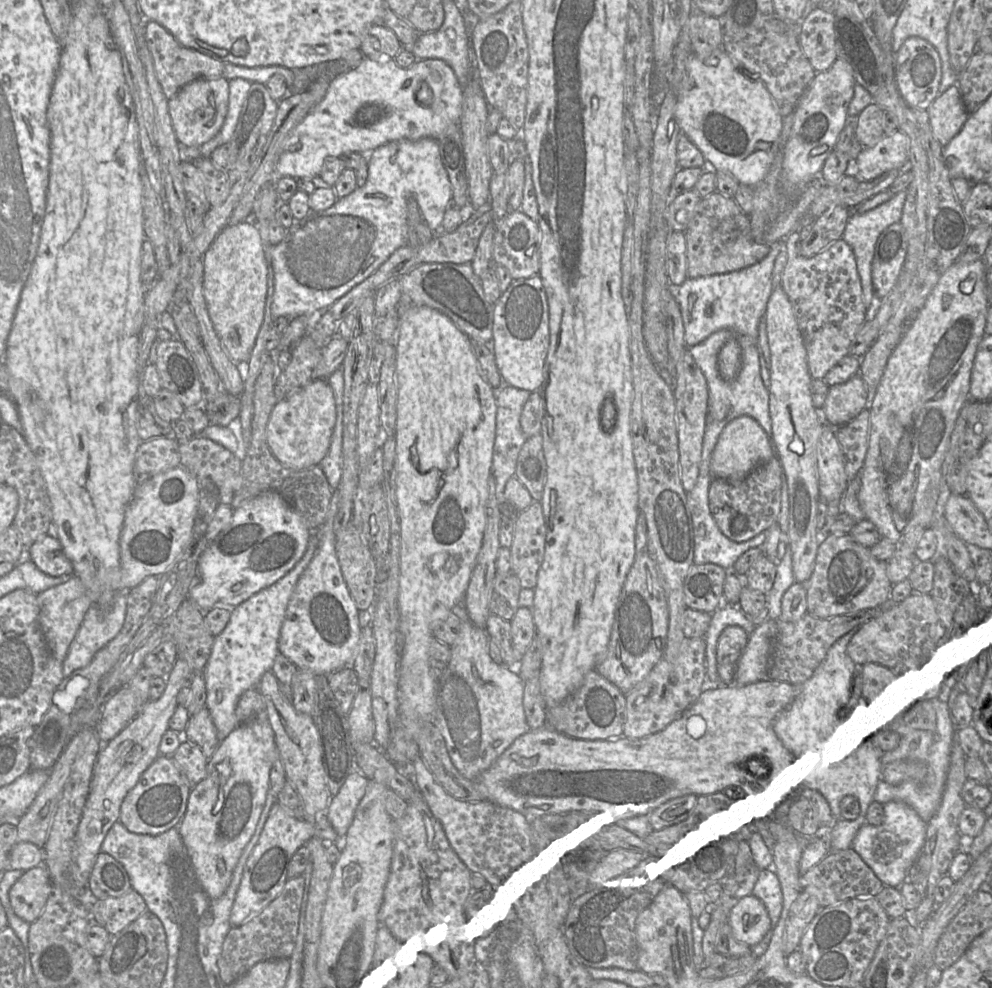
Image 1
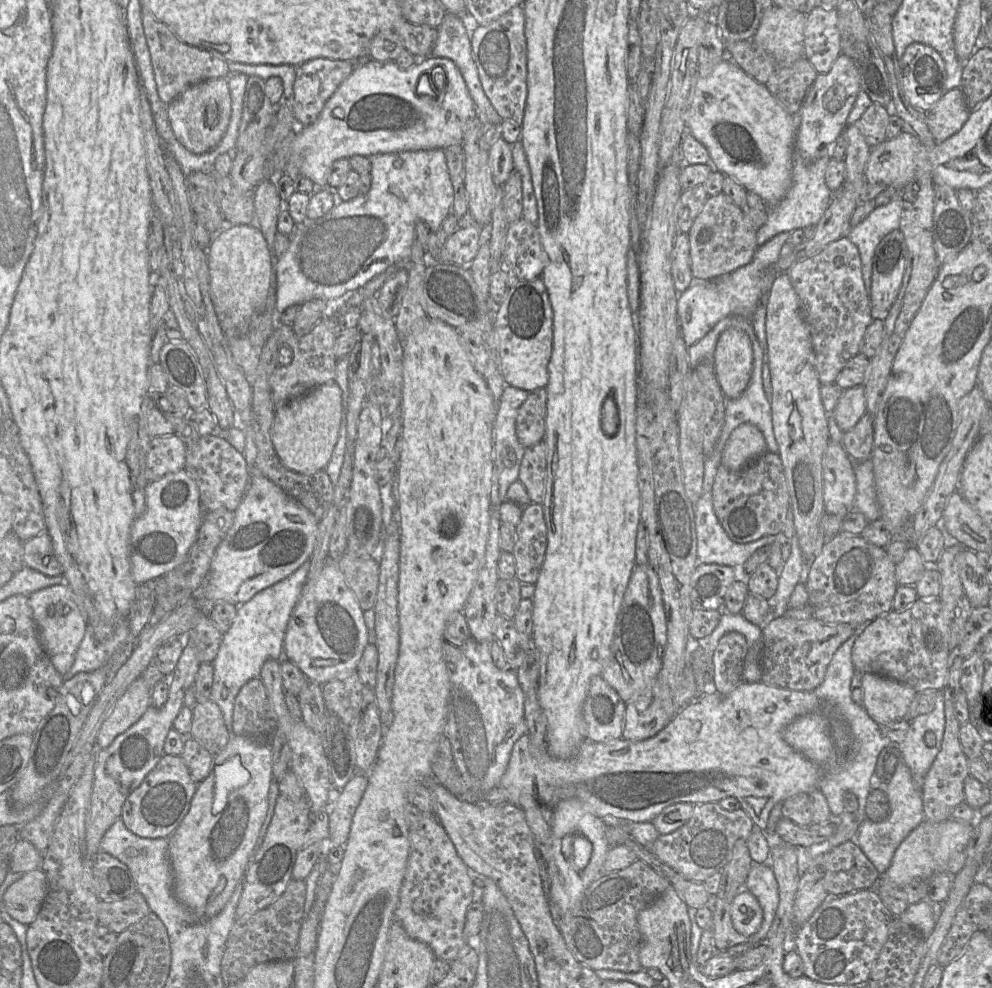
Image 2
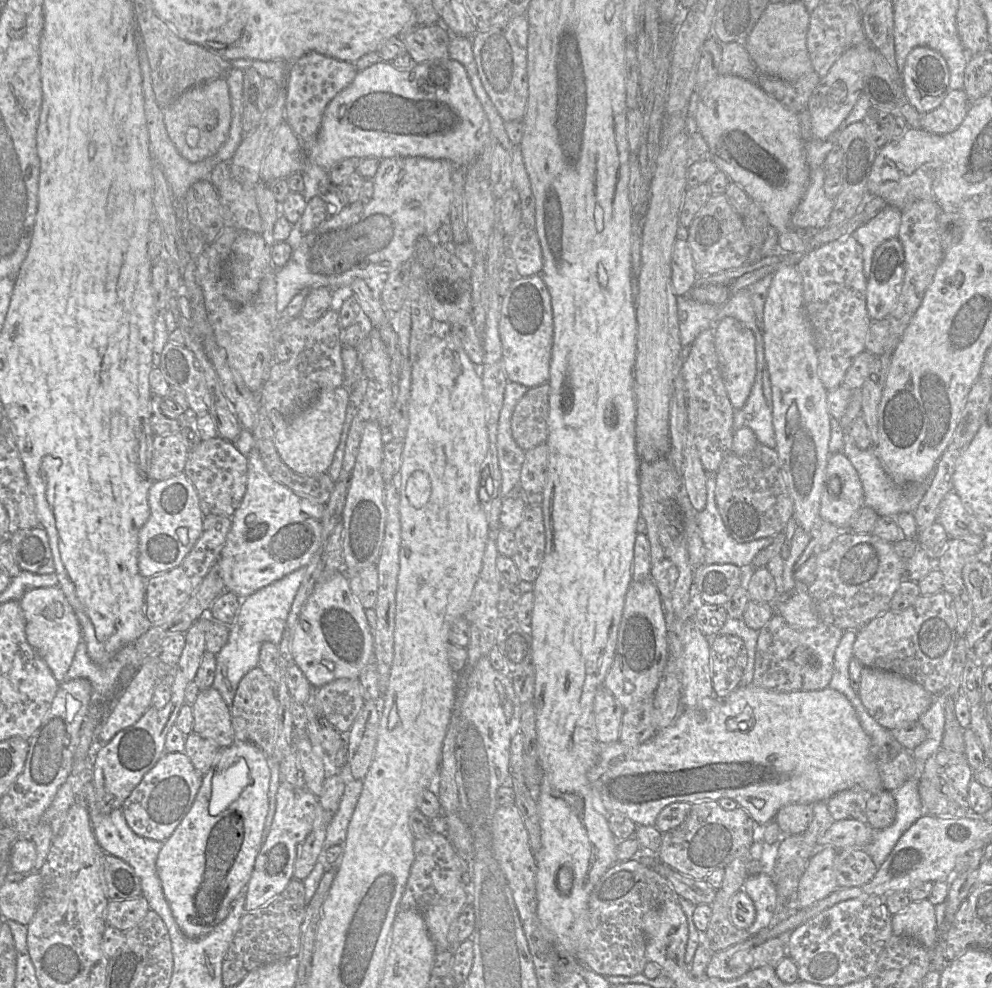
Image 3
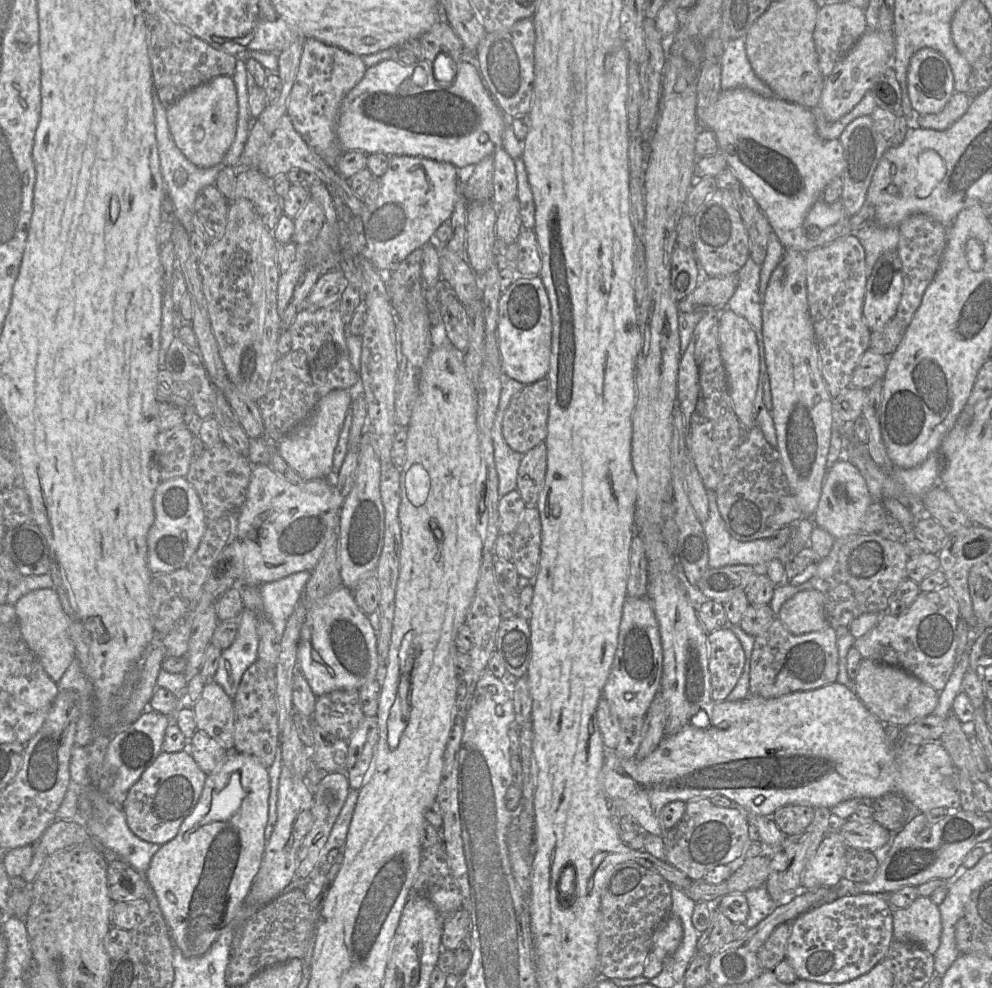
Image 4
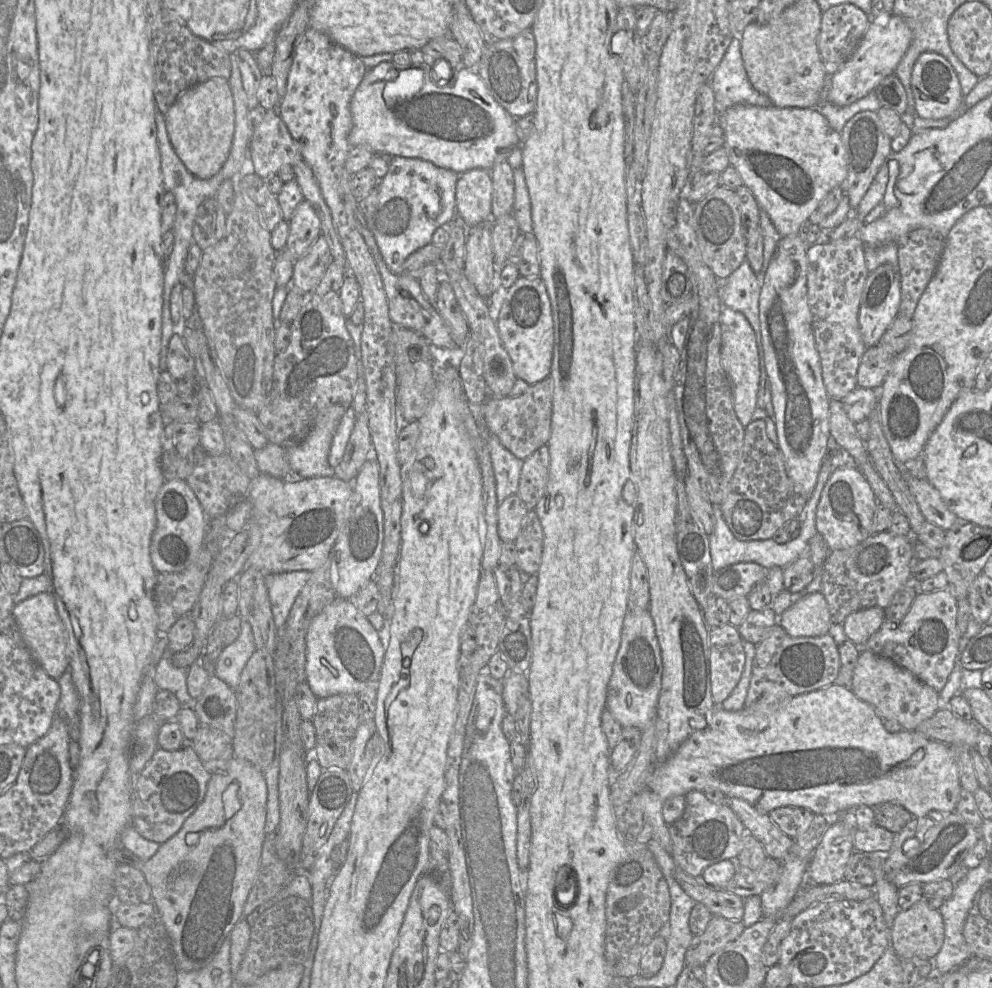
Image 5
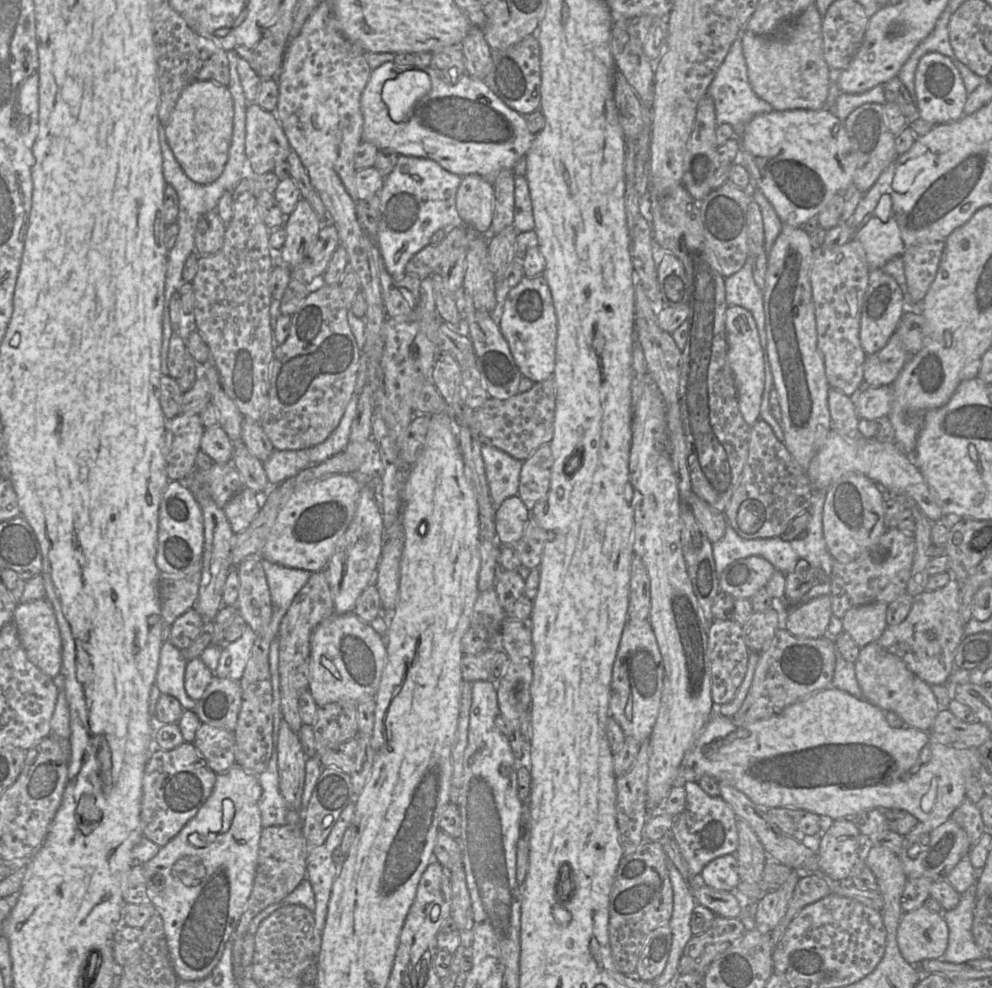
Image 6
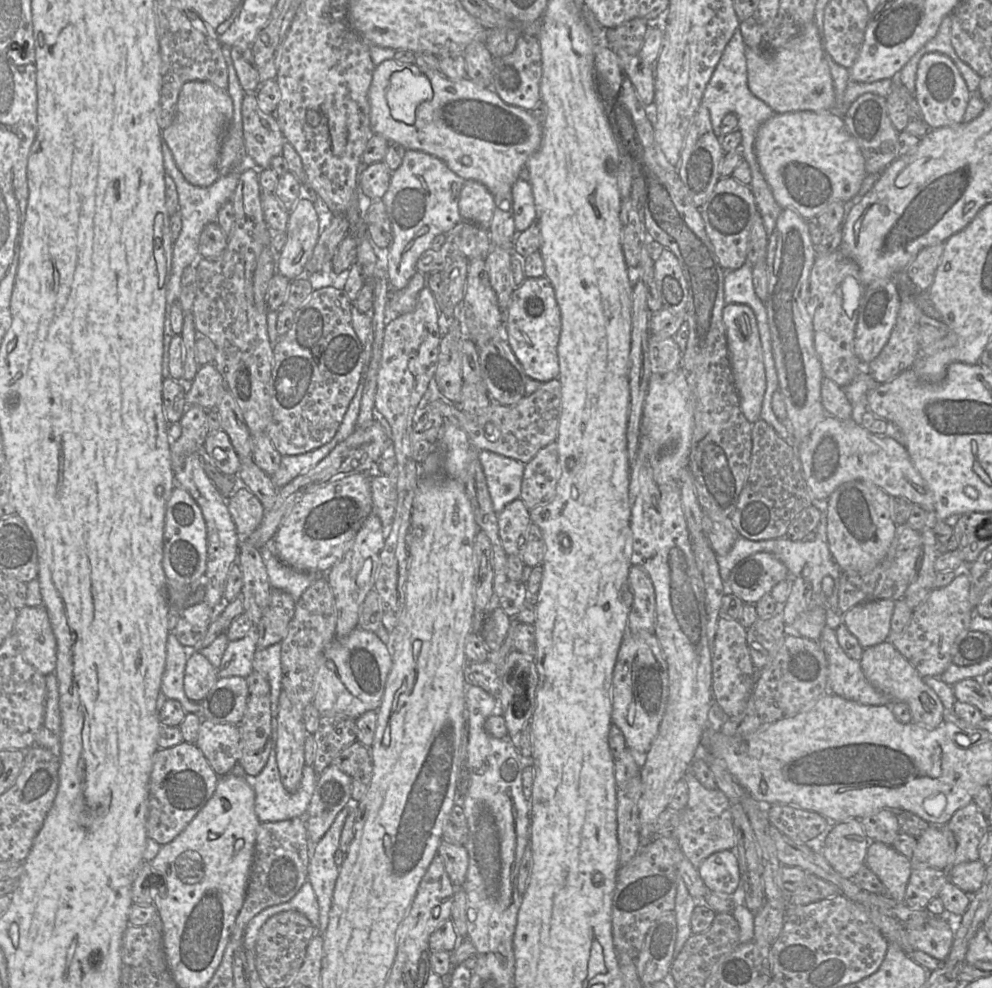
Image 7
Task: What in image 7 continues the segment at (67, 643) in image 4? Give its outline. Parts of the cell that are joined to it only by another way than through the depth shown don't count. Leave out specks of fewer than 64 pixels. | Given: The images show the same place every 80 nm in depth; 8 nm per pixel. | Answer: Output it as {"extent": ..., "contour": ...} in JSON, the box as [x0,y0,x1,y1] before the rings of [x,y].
{"extent":[14,605,56,675],"contour":[[[43,605],[17,610],[14,623],[24,659],[42,675],[55,672],[56,639]]]}

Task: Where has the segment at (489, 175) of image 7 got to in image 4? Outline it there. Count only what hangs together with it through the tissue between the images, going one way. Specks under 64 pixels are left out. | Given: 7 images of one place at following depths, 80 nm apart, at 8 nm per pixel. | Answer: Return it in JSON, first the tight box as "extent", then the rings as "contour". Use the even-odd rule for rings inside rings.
{"extent":[336,60,513,170],"contour":[[[384,60],[367,68],[361,81],[346,94],[340,105],[336,135],[342,152],[361,151],[367,155],[381,153],[389,157],[423,157],[450,163],[461,170],[469,170],[485,157],[493,156],[502,148],[503,134],[513,118],[508,118],[502,112],[486,89],[484,78],[482,83],[475,67],[469,62],[461,61],[454,65],[456,71],[453,82],[439,82],[442,71],[445,71],[447,78],[449,71],[452,75],[452,66],[449,65],[443,60],[436,68],[432,62],[426,60],[416,61],[412,65],[401,65],[397,60]],[[417,66],[426,74],[426,83],[422,86],[415,85],[411,80]]]}

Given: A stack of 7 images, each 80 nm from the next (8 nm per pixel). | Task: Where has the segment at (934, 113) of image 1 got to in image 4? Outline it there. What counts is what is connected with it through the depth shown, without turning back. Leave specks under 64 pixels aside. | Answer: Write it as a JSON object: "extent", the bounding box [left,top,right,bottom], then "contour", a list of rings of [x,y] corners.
{"extent":[916,91,971,130],"contour":[[[955,91],[939,113],[917,115],[916,124],[922,128],[946,130],[966,113],[971,100],[968,93]]]}

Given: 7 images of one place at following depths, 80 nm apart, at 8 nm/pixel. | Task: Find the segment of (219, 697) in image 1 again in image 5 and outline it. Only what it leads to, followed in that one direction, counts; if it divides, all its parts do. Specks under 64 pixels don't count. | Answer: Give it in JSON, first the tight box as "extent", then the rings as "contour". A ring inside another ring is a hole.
{"extent":[213,571,310,690],"contour":[[[310,571],[265,574],[265,584],[277,629],[277,636],[278,630],[285,627],[290,610],[310,576]],[[242,619],[240,635],[232,644],[223,648],[215,662],[213,675],[235,690],[240,675],[255,650],[251,626]]]}

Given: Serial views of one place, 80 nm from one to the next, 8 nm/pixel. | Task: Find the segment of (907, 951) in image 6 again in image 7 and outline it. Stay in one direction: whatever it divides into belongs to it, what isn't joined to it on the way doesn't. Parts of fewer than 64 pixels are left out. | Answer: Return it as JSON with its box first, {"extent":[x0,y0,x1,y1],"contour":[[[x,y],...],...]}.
{"extent":[906,917,954,961],"contour":[[[935,917],[929,920],[923,928],[906,928],[906,932],[908,941],[914,949],[923,951],[939,961],[944,961],[949,954],[953,942],[954,924],[948,924],[943,918]]]}

